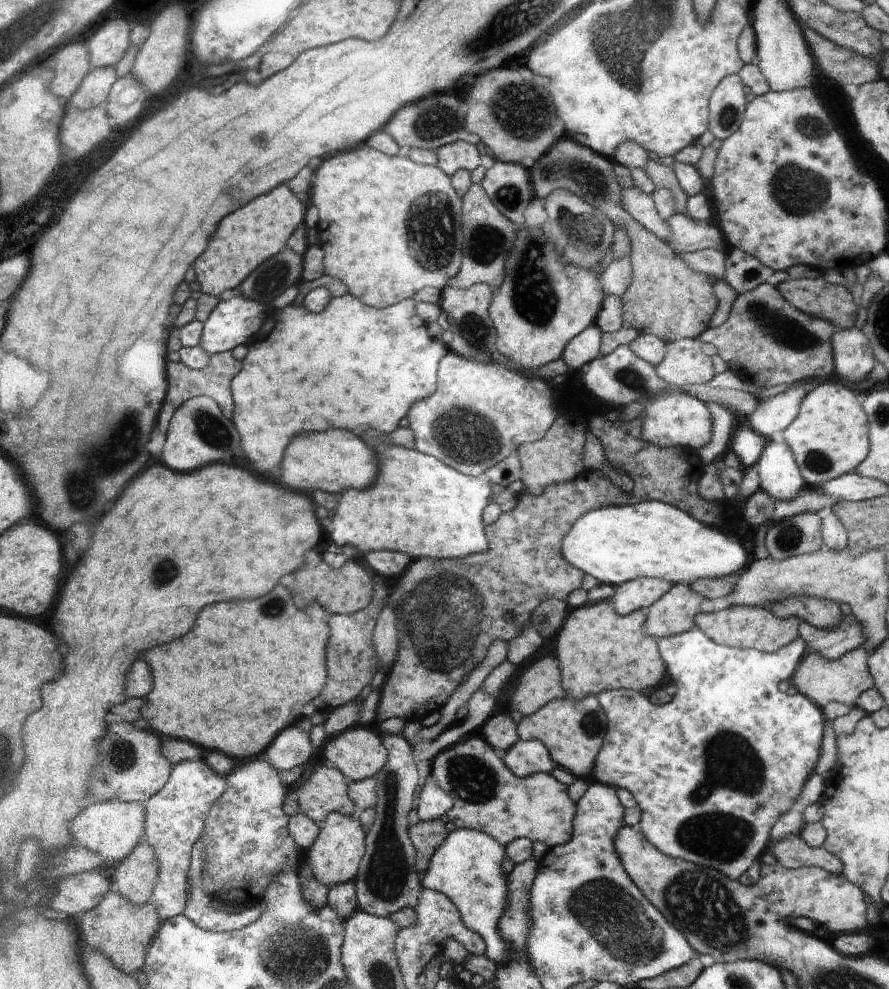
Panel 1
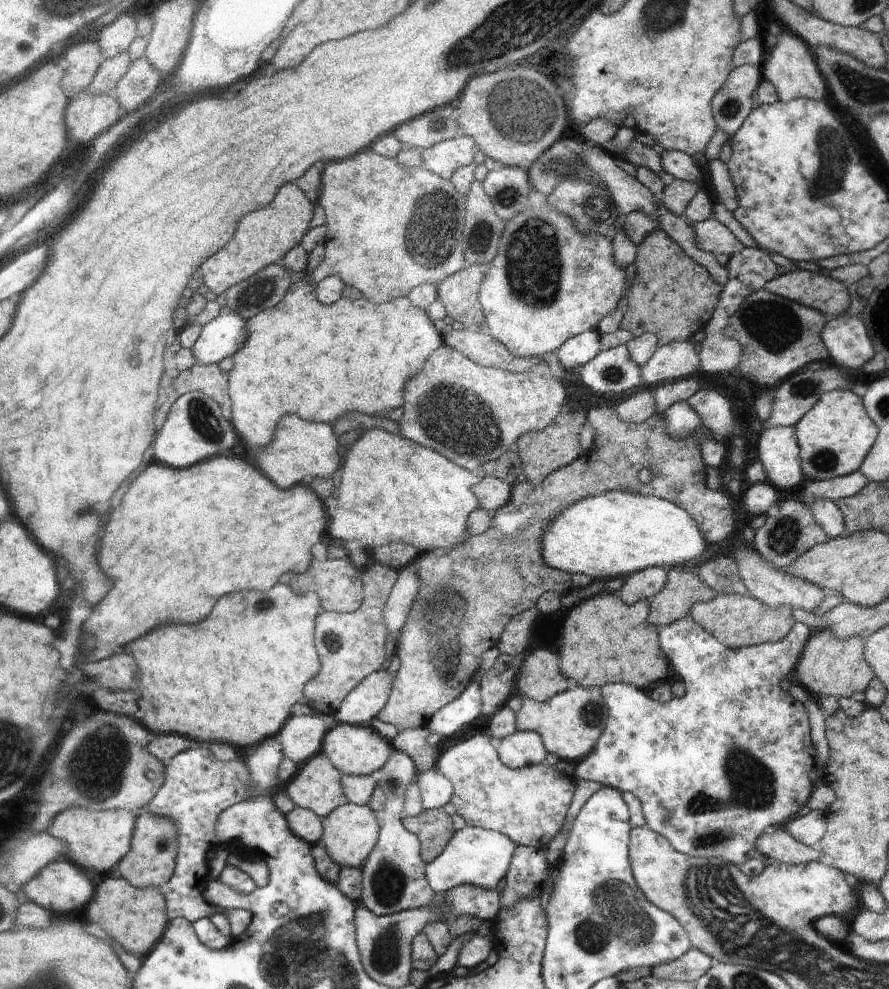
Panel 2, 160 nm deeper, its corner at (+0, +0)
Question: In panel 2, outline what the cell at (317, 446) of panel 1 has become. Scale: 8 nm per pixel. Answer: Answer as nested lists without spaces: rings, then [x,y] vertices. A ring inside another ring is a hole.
[[[292,414],[284,424],[280,424],[280,432],[276,432],[276,440],[268,448],[262,448],[256,454],[256,462],[280,488],[292,488],[294,484],[310,482],[314,476],[320,478],[332,477],[332,474],[340,466],[340,452],[338,452],[338,440],[332,432],[330,424],[316,424],[306,422],[300,416]]]

